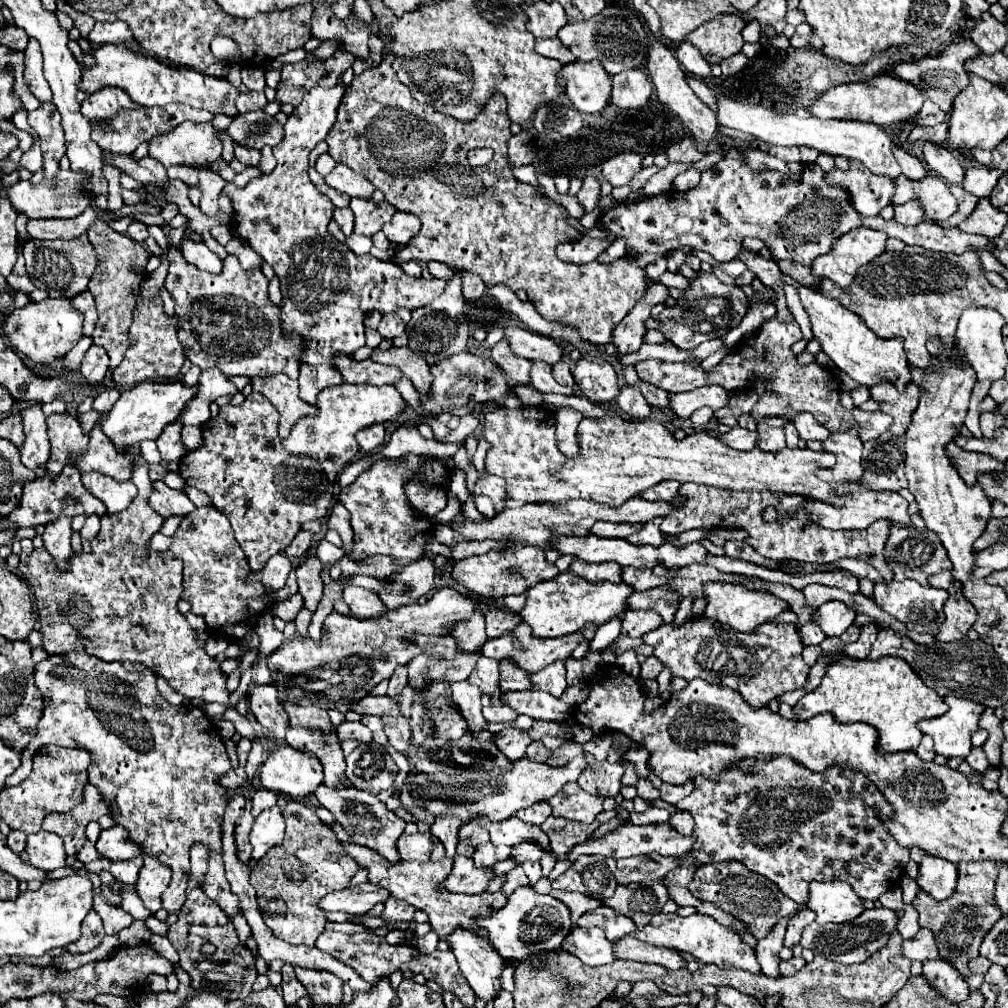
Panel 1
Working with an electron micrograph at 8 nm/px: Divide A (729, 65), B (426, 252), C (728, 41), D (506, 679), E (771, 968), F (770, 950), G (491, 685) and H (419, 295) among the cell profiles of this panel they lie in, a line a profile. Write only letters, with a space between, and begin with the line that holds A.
A
B
C
D
E F
G
H

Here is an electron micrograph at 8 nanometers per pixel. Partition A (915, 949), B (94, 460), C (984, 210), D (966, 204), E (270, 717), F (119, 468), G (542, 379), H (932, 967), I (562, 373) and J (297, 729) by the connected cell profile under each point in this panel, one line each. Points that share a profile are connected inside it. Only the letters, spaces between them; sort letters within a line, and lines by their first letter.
A
B F
C
D
E
G
H
I
J

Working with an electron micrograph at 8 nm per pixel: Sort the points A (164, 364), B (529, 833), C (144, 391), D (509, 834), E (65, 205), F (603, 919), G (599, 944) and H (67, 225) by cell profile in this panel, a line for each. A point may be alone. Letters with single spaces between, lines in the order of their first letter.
A
B D
C
E
F
G
H

